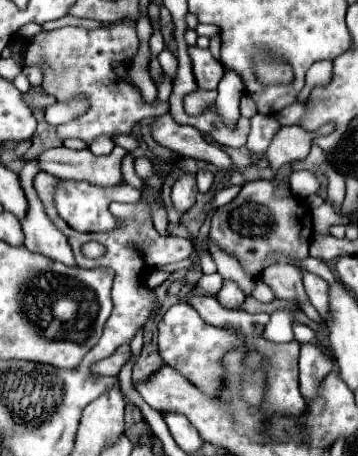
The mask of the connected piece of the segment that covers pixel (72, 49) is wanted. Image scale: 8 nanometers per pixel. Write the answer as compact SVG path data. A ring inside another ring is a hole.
M118 21L114 25L102 29L82 29L82 27L62 27L56 31L42 31L40 35L28 41L26 63L42 63L46 61L46 75L42 87L58 99L76 97L76 93L84 93L88 97L88 113L84 117L76 117L76 121L68 121L68 125L56 127L56 137L64 139L89 139L89 144L98 135L112 137L114 133L130 133L132 127L144 117L160 117L168 111L168 105L160 99L154 103L146 103L140 97L140 91L130 83L120 79L112 65L114 61L130 65L132 57L138 51L138 35L136 25L130 21Z

